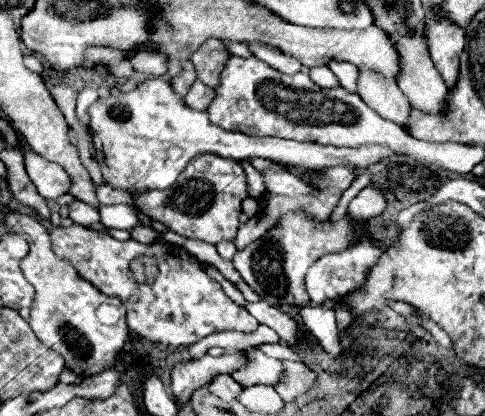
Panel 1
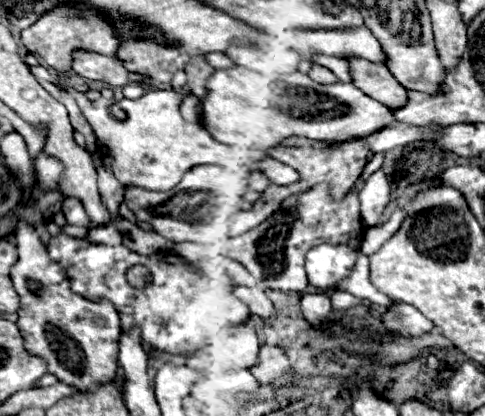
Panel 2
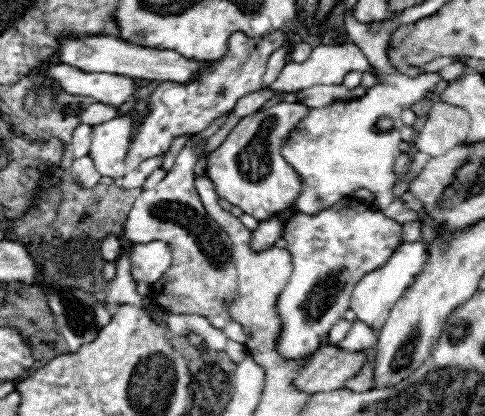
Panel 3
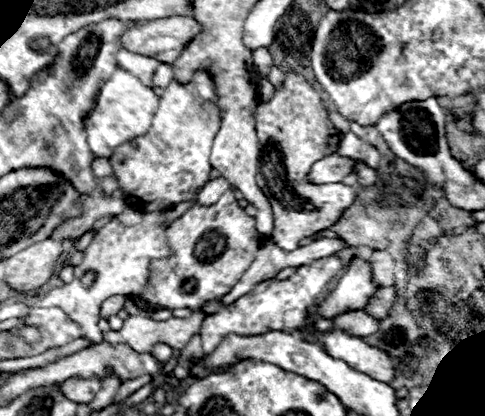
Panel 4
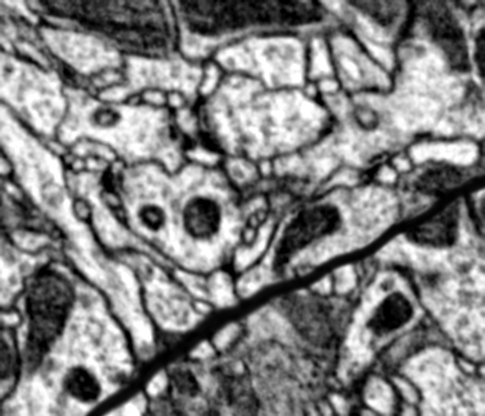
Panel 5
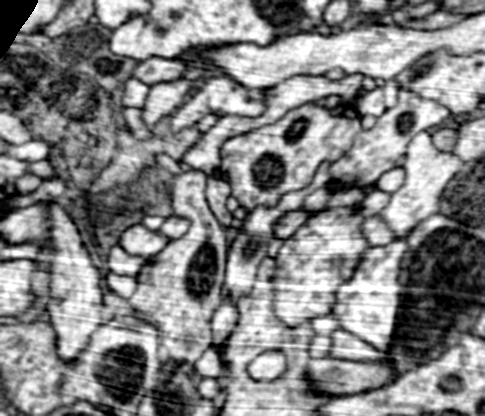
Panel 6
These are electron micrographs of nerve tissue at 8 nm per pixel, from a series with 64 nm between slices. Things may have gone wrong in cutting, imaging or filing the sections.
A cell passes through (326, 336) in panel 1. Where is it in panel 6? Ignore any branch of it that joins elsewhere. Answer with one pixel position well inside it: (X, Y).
(138, 240)

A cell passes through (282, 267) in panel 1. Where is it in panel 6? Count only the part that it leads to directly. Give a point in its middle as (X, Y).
(179, 287)

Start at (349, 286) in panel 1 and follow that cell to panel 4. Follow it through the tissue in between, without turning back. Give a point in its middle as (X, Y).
(332, 168)

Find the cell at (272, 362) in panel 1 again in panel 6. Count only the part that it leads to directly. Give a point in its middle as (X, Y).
(161, 100)

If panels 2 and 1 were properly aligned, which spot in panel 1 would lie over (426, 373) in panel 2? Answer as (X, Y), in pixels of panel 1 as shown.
(423, 382)

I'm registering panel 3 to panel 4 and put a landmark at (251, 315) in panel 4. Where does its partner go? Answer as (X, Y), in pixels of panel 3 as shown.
(215, 94)

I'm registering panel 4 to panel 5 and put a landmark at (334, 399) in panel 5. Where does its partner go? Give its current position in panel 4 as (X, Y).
(469, 217)

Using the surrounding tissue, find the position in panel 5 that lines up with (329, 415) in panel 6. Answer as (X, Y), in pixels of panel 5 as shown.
(382, 43)

